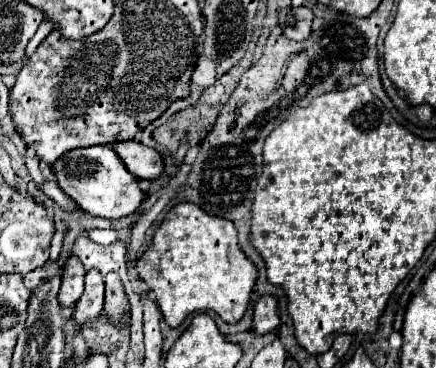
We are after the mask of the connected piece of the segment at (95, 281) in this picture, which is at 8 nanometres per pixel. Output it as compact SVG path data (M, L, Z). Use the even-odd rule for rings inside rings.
M92 268L86 272L86 290L74 304L74 320L76 324L84 326L86 322L92 322L100 316L104 306L104 280L102 274Z

